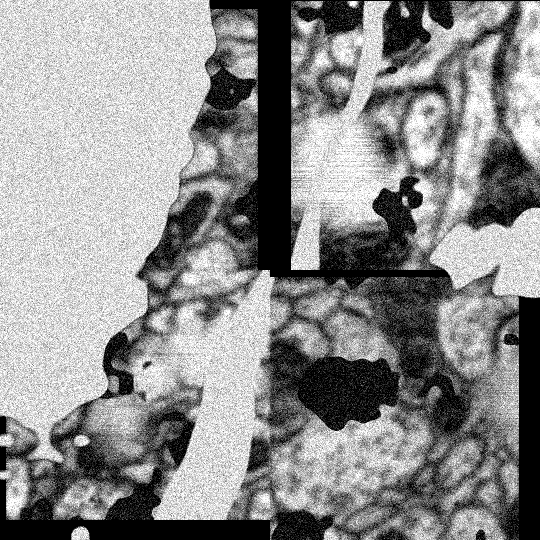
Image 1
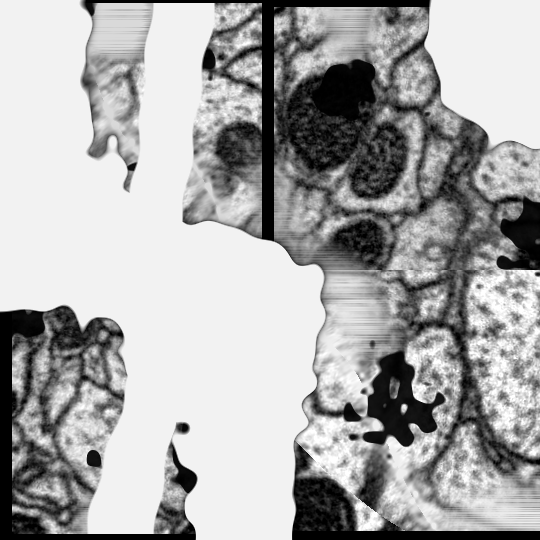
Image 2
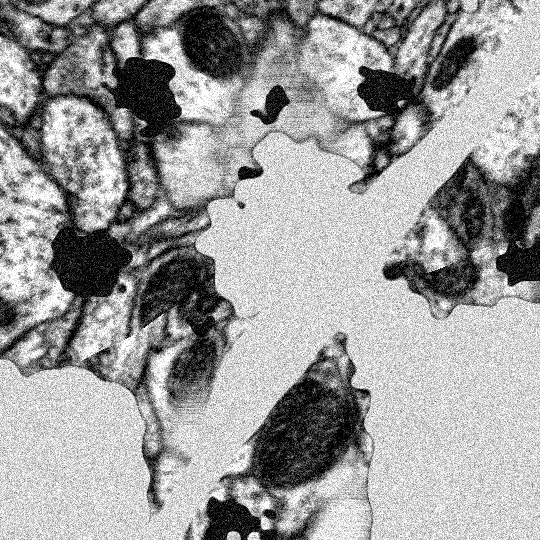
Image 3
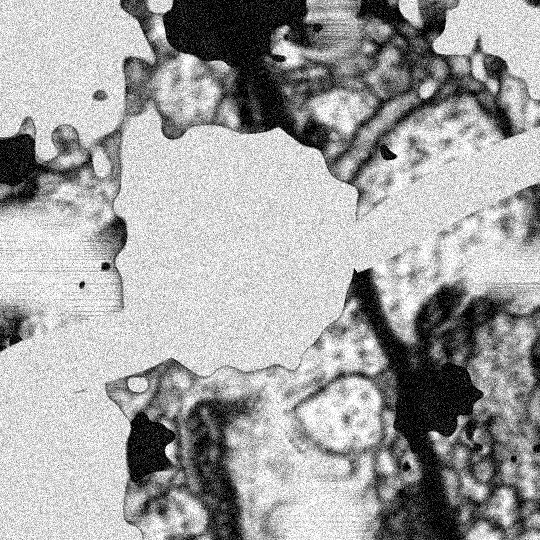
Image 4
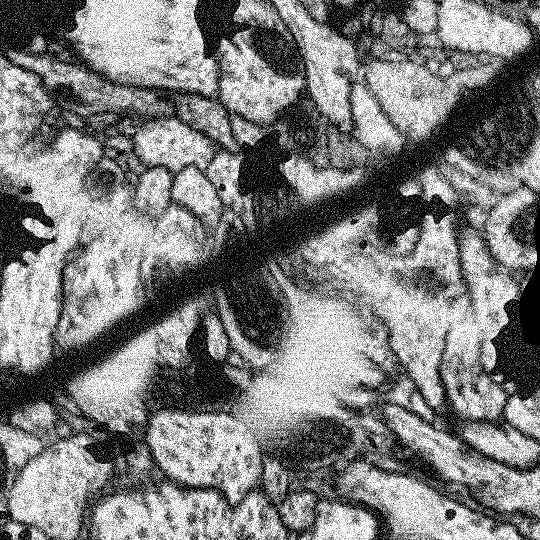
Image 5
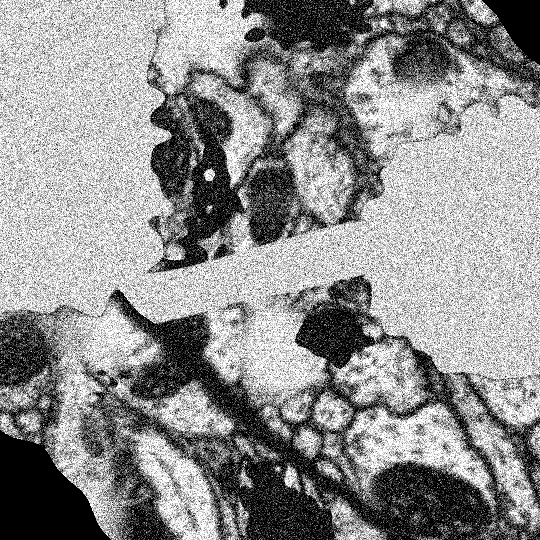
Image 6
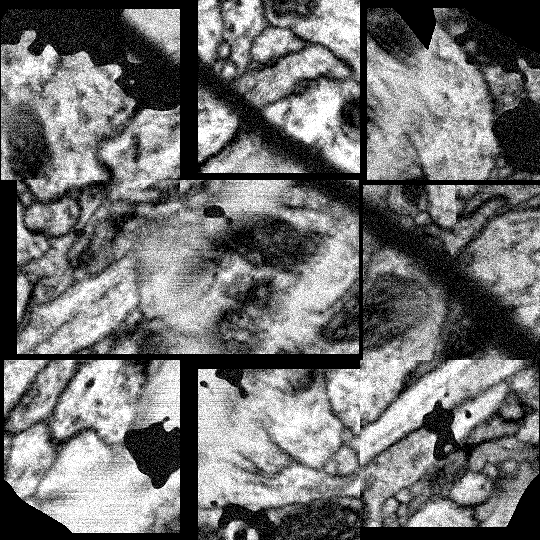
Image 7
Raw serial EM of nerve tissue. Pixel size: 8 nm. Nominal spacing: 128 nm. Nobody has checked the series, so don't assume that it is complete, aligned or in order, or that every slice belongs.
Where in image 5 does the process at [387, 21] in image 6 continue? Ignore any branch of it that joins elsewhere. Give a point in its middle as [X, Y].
[299, 510]

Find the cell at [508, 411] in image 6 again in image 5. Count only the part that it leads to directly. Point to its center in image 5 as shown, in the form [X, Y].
[203, 449]

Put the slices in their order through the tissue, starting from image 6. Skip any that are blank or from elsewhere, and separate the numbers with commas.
6, 2, 3, 7, 5, 1, 4

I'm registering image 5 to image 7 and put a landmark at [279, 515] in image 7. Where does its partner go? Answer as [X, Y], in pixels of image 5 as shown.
[463, 152]

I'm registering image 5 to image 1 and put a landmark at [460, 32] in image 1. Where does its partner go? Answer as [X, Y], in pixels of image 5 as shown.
[476, 460]

